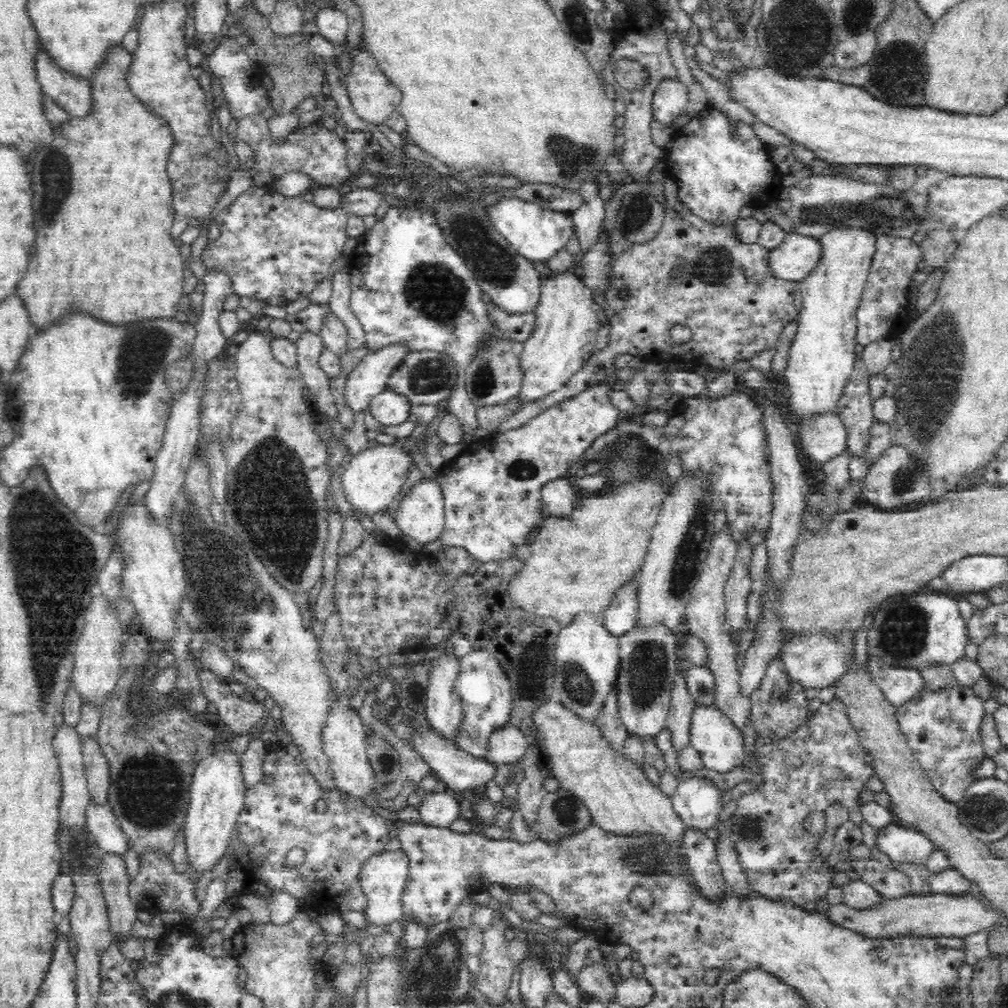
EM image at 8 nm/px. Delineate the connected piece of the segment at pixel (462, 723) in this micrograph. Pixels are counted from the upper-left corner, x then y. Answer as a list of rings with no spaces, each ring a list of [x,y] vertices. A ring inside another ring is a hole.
[[[432,655],[432,672],[428,680],[428,688],[425,696],[424,715],[430,728],[440,734],[448,742],[457,743],[458,738],[466,732],[466,712],[462,708],[462,699],[459,698],[455,691],[455,680],[458,674],[457,657],[453,655],[440,656]]]

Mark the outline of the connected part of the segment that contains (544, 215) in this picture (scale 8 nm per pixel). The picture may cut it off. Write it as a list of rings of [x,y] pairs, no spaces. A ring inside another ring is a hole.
[[[506,198],[489,208],[500,233],[512,243],[518,254],[530,262],[546,262],[554,258],[568,246],[572,238],[571,220],[568,213],[563,211],[547,209],[520,198]]]

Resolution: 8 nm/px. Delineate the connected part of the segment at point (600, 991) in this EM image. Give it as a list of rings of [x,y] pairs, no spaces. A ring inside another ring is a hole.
[[[602,964],[583,966],[576,972],[574,979],[584,997],[594,997],[602,1003],[610,1001],[614,980]]]

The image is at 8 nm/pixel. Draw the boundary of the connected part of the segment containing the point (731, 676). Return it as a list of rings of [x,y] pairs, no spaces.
[[[726,527],[713,535],[710,553],[706,562],[702,565],[699,579],[692,585],[692,596],[686,606],[686,629],[696,634],[704,643],[707,649],[705,665],[710,669],[713,676],[713,693],[711,704],[714,705],[733,726],[733,731],[739,734],[741,744],[744,744],[746,730],[750,730],[752,720],[752,703],[750,694],[742,691],[740,685],[740,667],[738,663],[737,649],[730,643],[730,638],[722,626],[723,612],[725,608],[722,590],[728,579],[736,559],[737,544],[730,538],[730,532]]]

